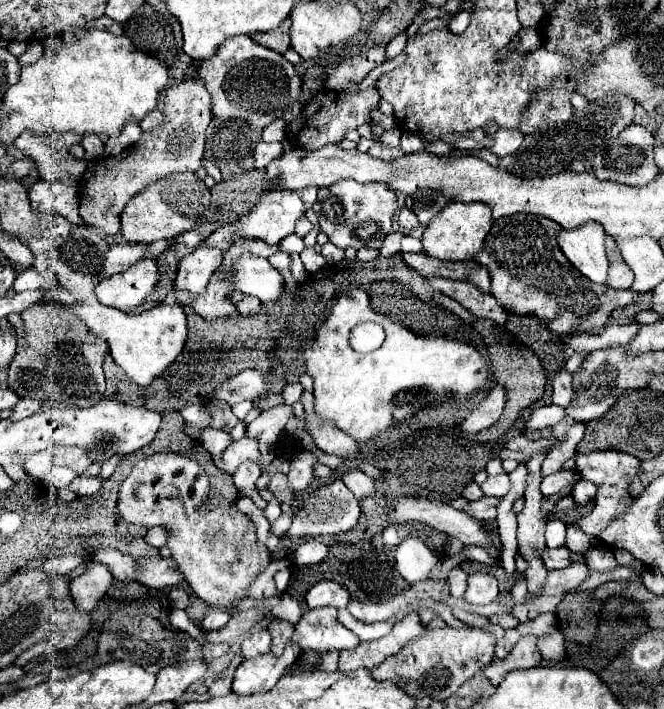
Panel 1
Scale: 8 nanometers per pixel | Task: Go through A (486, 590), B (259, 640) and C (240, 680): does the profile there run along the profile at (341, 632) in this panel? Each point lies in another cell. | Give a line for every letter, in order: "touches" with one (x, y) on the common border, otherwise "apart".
A: apart
B: apart
C: touches (297, 646)

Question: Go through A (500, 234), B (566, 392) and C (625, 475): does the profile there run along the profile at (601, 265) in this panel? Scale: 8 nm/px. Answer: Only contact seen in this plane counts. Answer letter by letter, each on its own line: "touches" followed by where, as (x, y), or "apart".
A: touches (572, 264)
B: apart
C: apart

